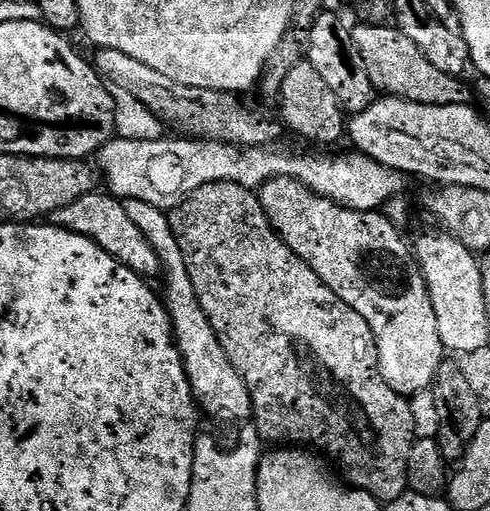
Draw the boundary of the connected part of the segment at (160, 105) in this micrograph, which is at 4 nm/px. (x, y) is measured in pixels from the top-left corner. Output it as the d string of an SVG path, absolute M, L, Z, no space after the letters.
M101 48L96 52L94 67L113 89L134 94L150 114L160 119L165 129L172 128L177 137L189 140L213 140L223 144L237 144L240 148L267 148L277 143L282 124L275 115L267 116L260 108L251 108L237 93L222 90L202 90L198 86L182 86L166 74L122 54L122 50Z

